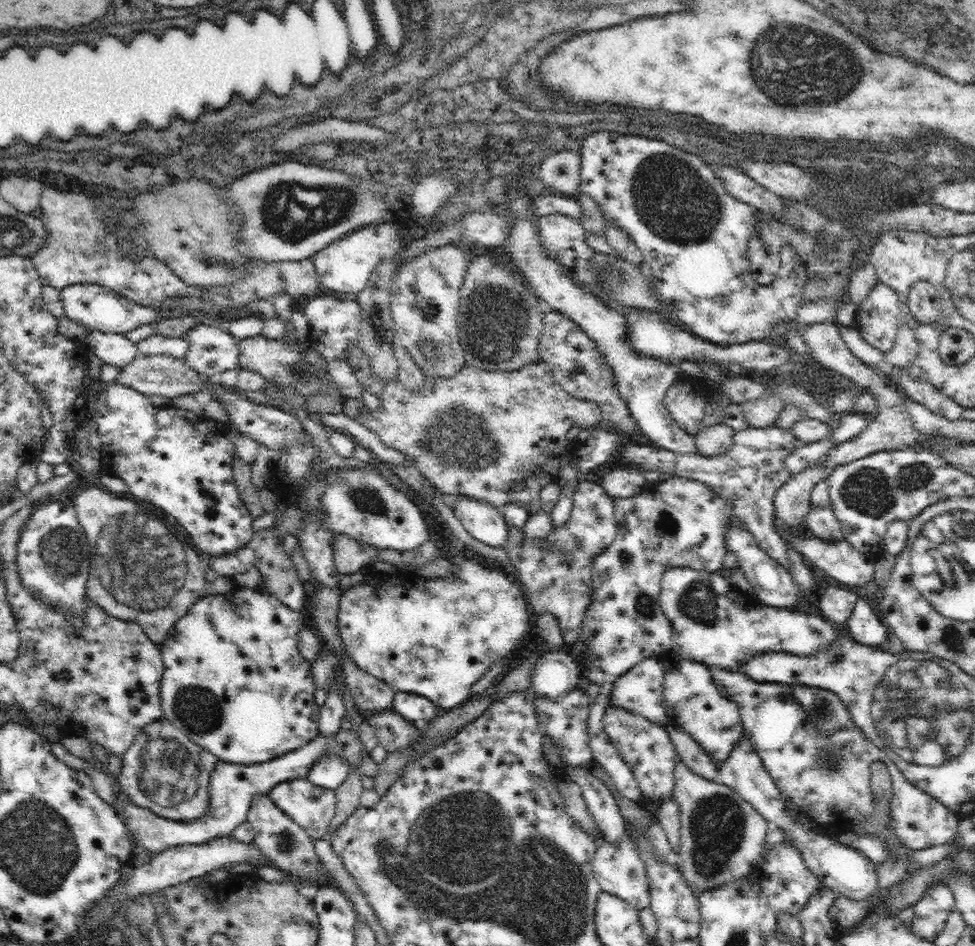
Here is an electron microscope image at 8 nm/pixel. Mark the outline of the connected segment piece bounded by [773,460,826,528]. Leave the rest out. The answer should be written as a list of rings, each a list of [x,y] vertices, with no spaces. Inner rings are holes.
[[[820,460],[818,463],[805,468],[802,472],[792,476],[784,486],[776,492],[773,498],[775,518],[794,528],[804,523],[809,512],[810,497],[813,489],[820,480],[826,478],[826,464]]]

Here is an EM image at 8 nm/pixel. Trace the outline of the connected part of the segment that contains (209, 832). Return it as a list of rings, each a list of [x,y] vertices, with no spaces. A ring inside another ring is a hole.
[[[352,729],[340,730],[338,734],[329,737],[319,734],[300,749],[292,750],[272,761],[250,766],[219,761],[209,776],[209,805],[202,818],[196,818],[192,822],[172,821],[123,799],[119,802],[120,810],[117,810],[117,815],[124,822],[128,832],[134,835],[133,838],[151,854],[157,855],[168,848],[184,844],[206,844],[214,838],[231,836],[242,822],[247,821],[247,812],[254,796],[269,793],[279,782],[307,778],[308,770],[312,769],[317,760],[330,754],[342,757],[350,765],[351,770],[356,770],[368,753],[360,735]]]

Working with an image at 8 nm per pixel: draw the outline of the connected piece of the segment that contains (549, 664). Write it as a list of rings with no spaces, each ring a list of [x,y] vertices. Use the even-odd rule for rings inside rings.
[[[565,644],[565,647],[569,649],[558,648],[546,653],[536,661],[531,676],[531,687],[534,688],[536,697],[542,696],[549,700],[558,700],[570,690],[578,688],[579,680],[583,677],[583,668],[574,659],[575,648],[568,644]]]

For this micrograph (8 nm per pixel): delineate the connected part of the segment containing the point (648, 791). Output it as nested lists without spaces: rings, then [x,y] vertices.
[[[610,706],[606,710],[603,726],[622,759],[631,767],[640,787],[640,796],[643,799],[652,799],[658,804],[672,797],[676,758],[679,756],[665,726],[650,723],[648,719],[634,715],[626,709]]]

